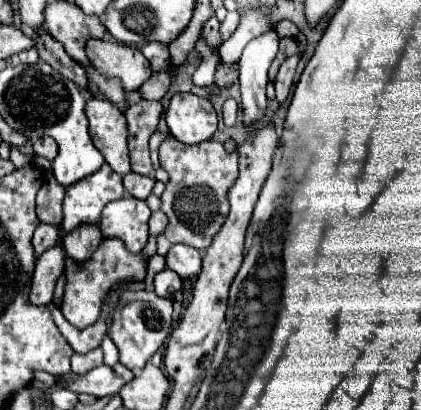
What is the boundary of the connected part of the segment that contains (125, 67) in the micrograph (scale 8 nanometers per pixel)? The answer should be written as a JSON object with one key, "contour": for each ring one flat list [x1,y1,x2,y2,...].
{"contour":[[93,38,87,42,85,52,87,52,87,58,91,60,91,64,103,76,119,78,125,92,139,90,141,84,153,74,149,60,141,54,139,48]]}

